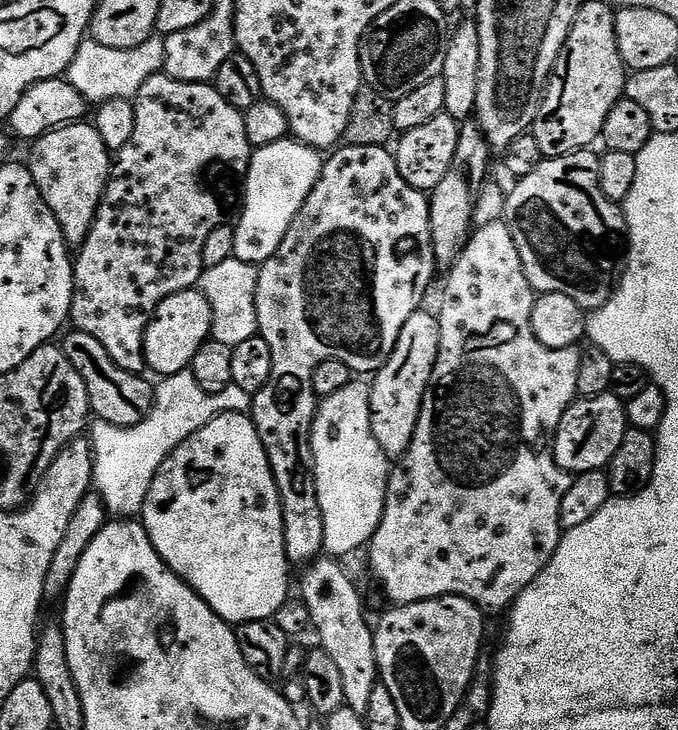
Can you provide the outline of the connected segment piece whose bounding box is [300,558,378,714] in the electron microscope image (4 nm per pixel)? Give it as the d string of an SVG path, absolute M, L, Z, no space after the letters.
M317 558L307 565L304 581L300 588L304 591L304 604L308 607L308 616L320 635L319 647L334 658L338 670L342 670L342 690L347 707L361 714L367 713L372 704L372 695L378 692L378 669L376 666L376 647L374 646L374 628L364 617L364 604L360 601L360 592L352 585L350 577L344 573L339 559Z

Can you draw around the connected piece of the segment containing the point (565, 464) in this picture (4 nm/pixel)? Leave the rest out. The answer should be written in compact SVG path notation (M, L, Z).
M611 391L600 392L596 396L585 396L572 401L571 406L562 414L552 446L558 466L569 474L607 469L614 458L615 451L622 444L622 438L629 430L625 401L612 396Z

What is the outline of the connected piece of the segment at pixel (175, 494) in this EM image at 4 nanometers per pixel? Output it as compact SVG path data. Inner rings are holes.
M223 412L221 416L215 416L206 426L193 432L186 442L182 442L162 462L162 466L152 479L150 490L146 494L146 502L142 513L142 523L148 532L150 542L154 550L168 564L168 570L175 576L179 576L199 592L200 596L207 602L224 621L233 626L239 626L251 620L272 620L275 612L288 600L288 551L284 545L284 519L282 518L282 502L278 494L278 486L274 482L274 474L270 462L266 458L266 450L262 446L262 438L258 438L258 430L254 426L251 415L243 412Z

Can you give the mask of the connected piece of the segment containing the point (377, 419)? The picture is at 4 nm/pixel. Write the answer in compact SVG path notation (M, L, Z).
M417 310L406 318L406 324L398 334L398 340L390 358L379 372L375 373L370 384L370 426L374 430L374 438L378 438L378 446L389 458L404 455L414 438L414 430L418 426L418 418L424 401L424 391L432 377L432 371L440 349L440 321L425 310Z

